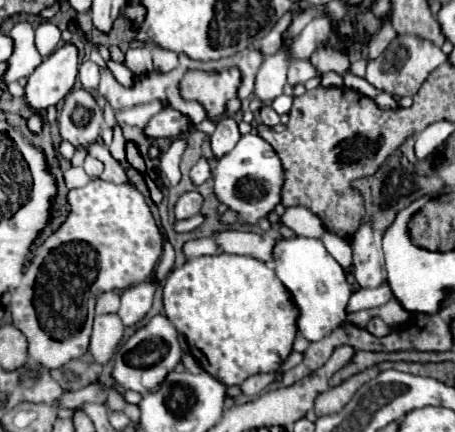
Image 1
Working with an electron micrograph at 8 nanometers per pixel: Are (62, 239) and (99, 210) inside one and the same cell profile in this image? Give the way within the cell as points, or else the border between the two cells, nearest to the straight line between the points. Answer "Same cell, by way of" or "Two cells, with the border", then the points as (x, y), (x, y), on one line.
Same cell, by way of (85, 233)

